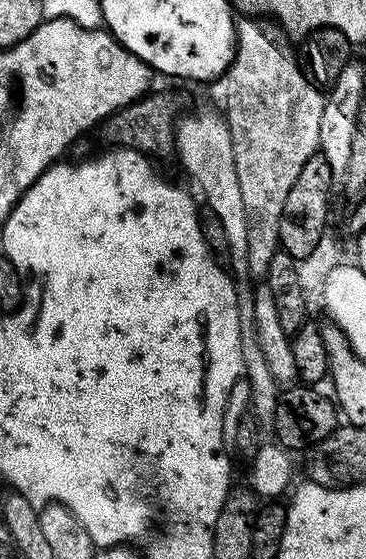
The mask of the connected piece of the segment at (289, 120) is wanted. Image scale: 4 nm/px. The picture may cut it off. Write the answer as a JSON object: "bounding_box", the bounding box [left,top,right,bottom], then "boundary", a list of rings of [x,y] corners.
{"bounding_box":[207,17,326,269],"boundary":[[[247,17],[248,19],[237,22],[236,25],[236,54],[233,63],[229,66],[221,77],[217,78],[212,84],[207,86],[208,95],[211,99],[209,101],[220,113],[222,113],[226,122],[229,125],[229,133],[232,135],[233,157],[236,163],[237,178],[240,181],[240,191],[243,196],[244,209],[247,211],[247,231],[248,231],[248,247],[250,254],[250,269],[262,269],[274,257],[274,252],[279,252],[280,242],[278,236],[280,235],[280,223],[282,222],[282,215],[284,203],[288,199],[288,192],[296,180],[300,177],[300,172],[304,169],[304,165],[308,159],[319,154],[320,145],[320,123],[323,122],[324,111],[326,110],[325,94],[321,91],[319,86],[316,86],[305,73],[301,67],[299,58],[298,61],[294,55],[293,49],[290,47],[291,38],[283,27],[272,19],[266,17]]]}

